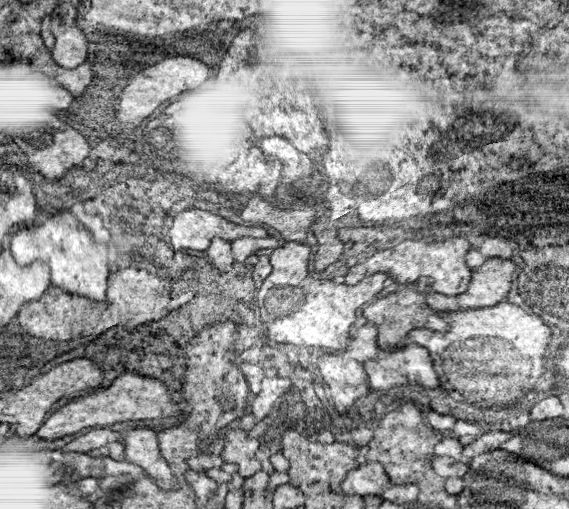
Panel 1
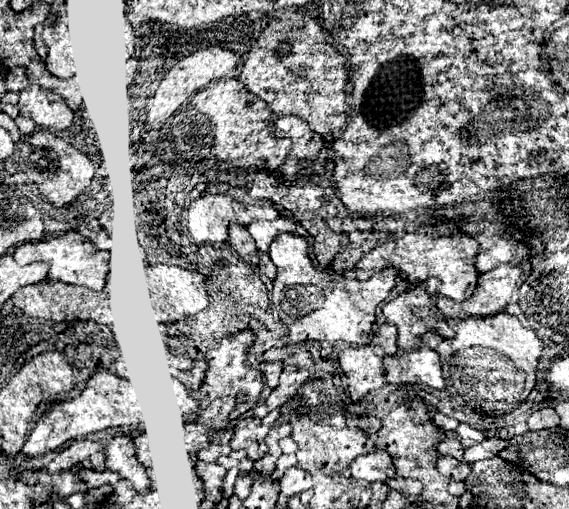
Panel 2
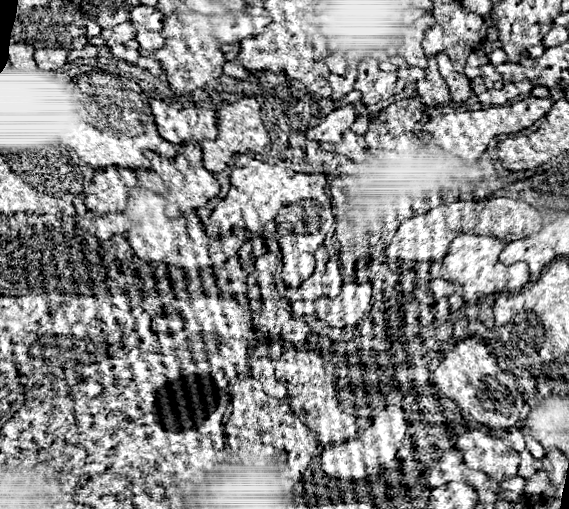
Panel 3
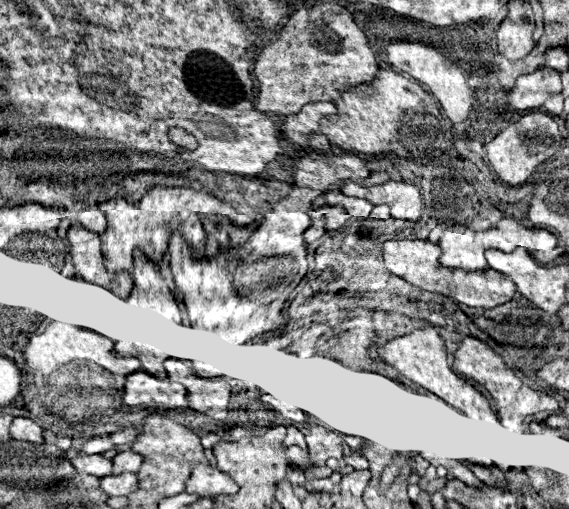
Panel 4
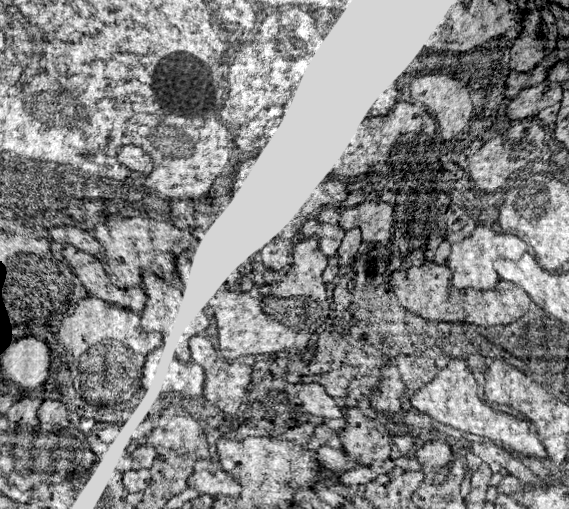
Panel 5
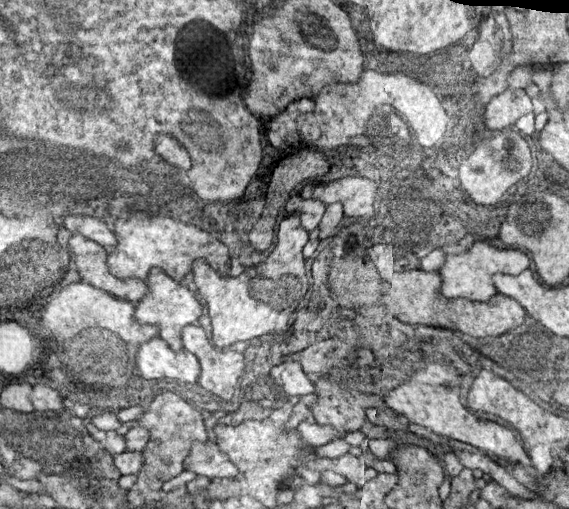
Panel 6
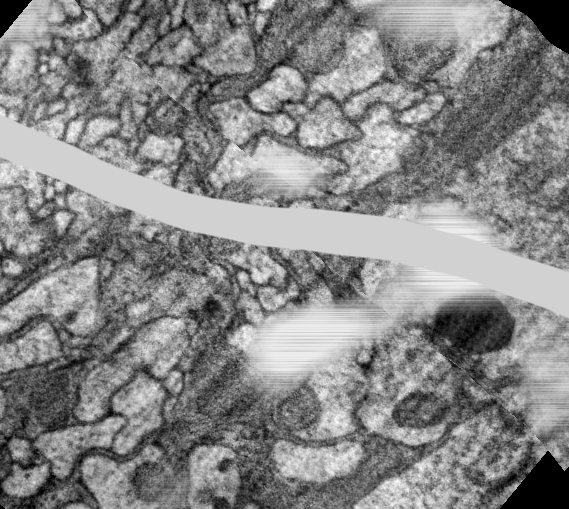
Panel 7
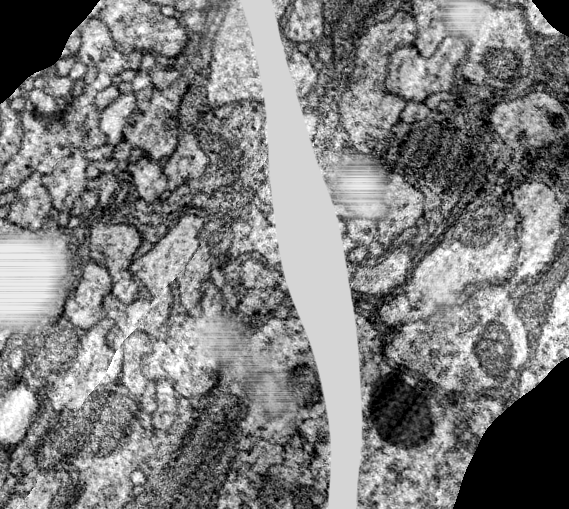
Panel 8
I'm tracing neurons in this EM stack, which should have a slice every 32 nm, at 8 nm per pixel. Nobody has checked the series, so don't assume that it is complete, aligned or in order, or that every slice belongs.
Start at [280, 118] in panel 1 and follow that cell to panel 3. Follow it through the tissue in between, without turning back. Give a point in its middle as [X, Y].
[273, 446]

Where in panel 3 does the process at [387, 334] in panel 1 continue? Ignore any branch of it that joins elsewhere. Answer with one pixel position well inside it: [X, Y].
[187, 181]

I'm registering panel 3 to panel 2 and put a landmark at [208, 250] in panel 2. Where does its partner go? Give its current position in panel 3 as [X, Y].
[365, 276]

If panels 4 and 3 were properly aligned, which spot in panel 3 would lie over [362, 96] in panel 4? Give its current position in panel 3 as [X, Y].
[304, 411]

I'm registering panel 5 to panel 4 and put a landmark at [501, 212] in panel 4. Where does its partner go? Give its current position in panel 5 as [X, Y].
[474, 220]

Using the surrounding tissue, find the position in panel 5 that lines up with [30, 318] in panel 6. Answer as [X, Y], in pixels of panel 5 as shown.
[49, 333]

